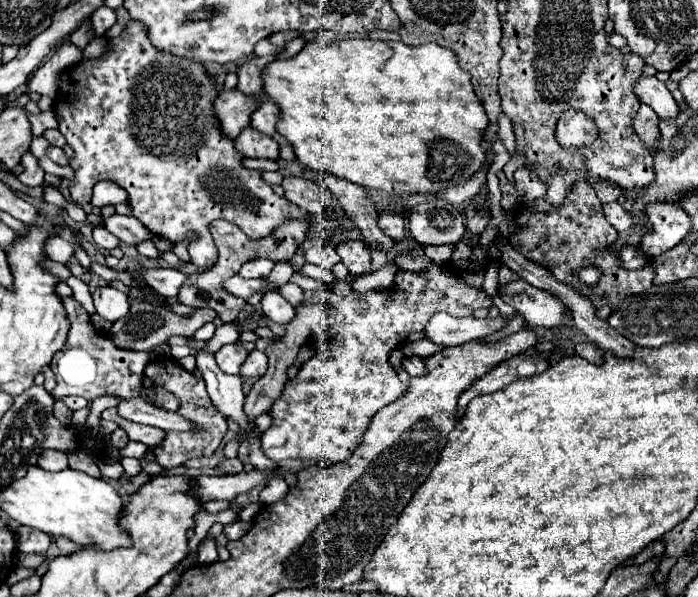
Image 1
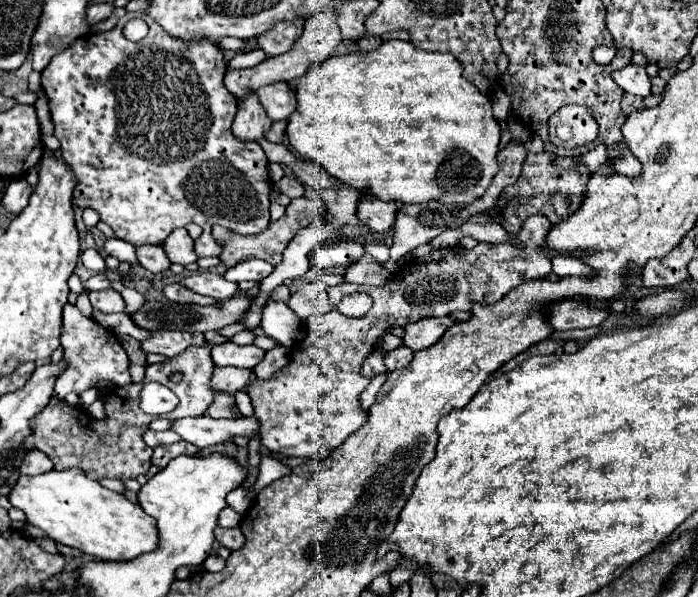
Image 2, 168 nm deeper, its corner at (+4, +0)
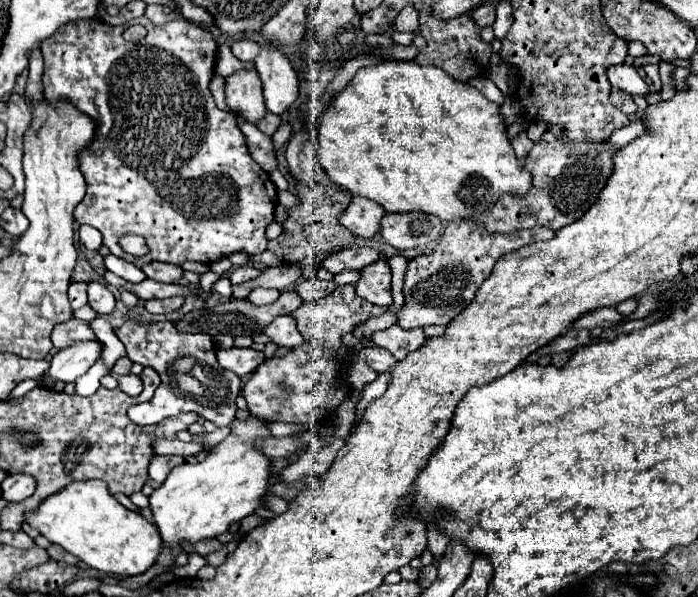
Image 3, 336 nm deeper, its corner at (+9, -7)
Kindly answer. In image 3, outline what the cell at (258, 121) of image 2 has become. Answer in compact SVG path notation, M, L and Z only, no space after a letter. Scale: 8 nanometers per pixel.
M242 69L226 77L226 103L250 123L256 123L264 117L266 105L262 81L256 69Z

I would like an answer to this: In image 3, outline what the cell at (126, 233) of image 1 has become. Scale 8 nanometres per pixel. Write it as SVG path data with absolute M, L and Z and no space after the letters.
M148 263L146 267L142 267L142 271L146 273L146 277L160 283L176 283L184 273L182 267L170 263Z

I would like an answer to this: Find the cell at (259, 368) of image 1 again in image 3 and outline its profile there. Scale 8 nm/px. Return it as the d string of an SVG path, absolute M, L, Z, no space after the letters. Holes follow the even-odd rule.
M128 319L120 329L116 329L116 335L134 363L154 367L162 379L150 401L130 407L128 415L134 423L154 425L166 417L192 411L202 419L212 421L216 427L230 427L236 415L236 397L240 395L242 379L216 365L216 345L210 335L182 333L172 323L150 323L150 327L138 327L138 321L134 319ZM180 363L184 365L182 371ZM186 393L193 394L196 399Z

